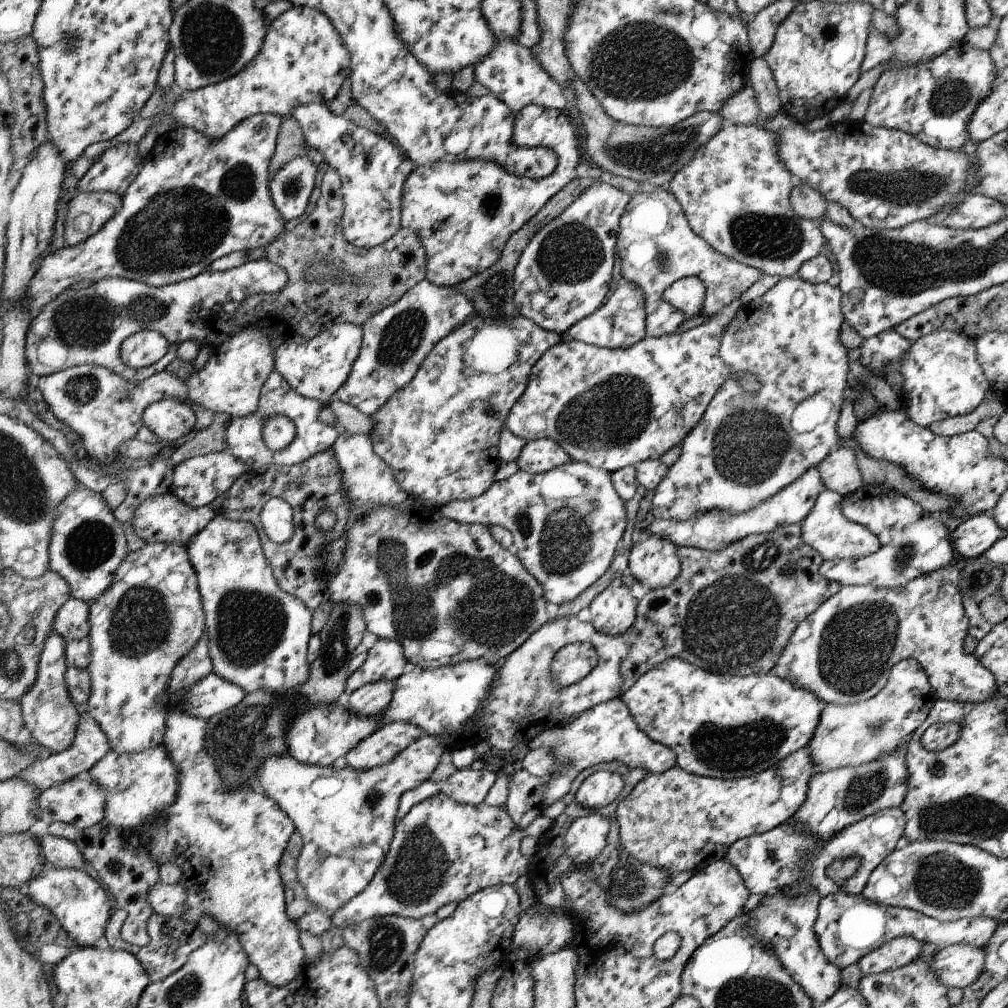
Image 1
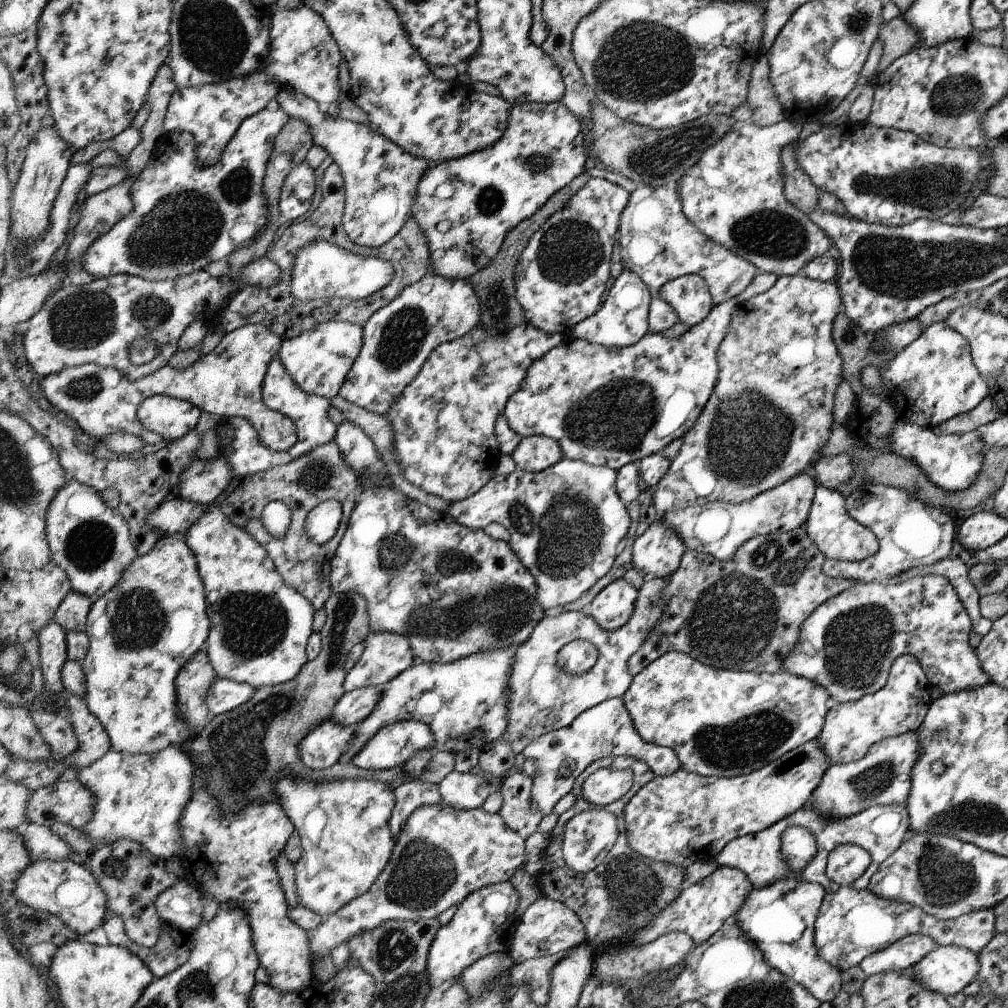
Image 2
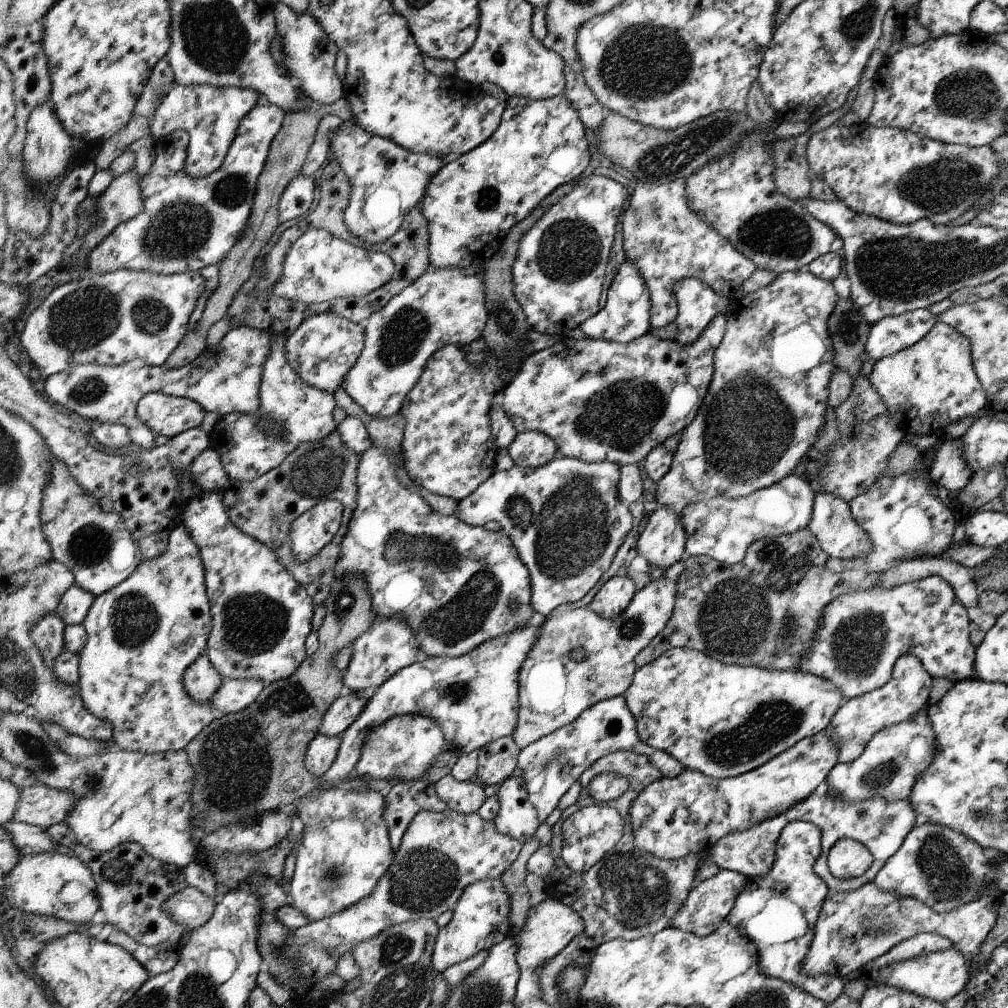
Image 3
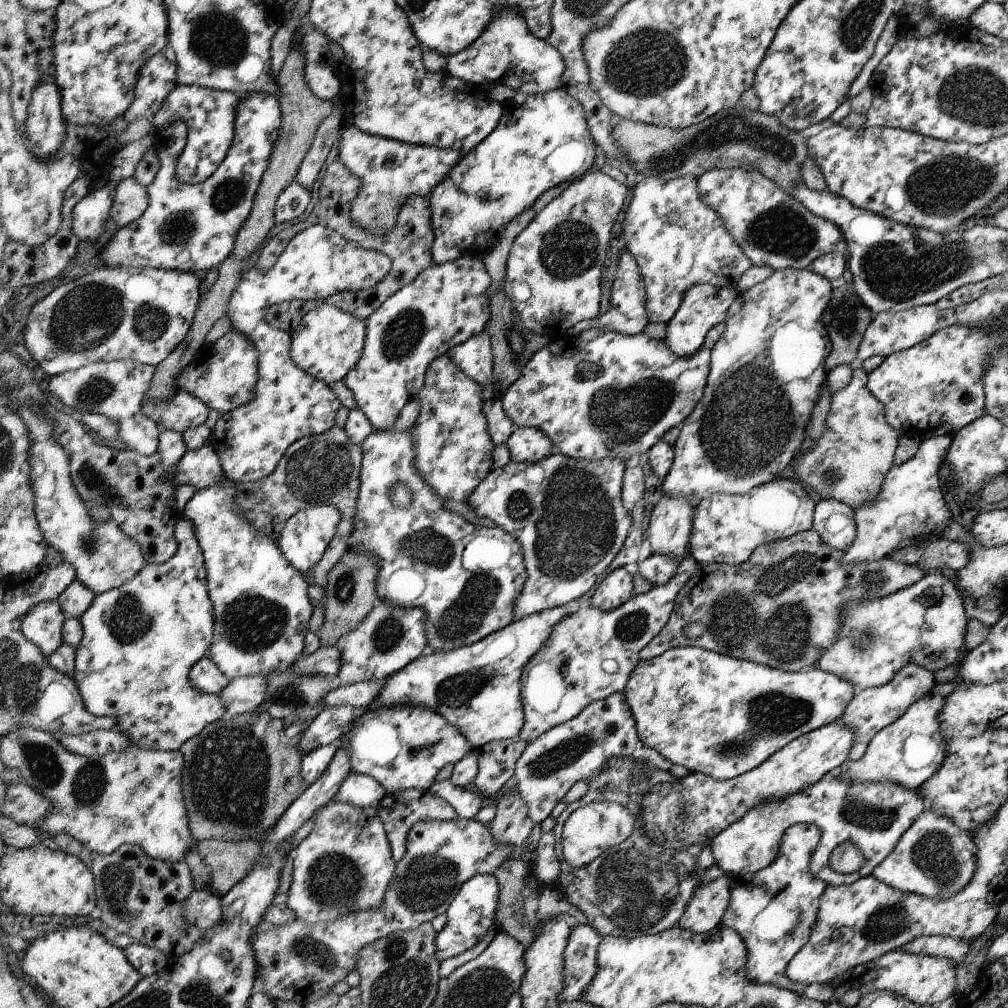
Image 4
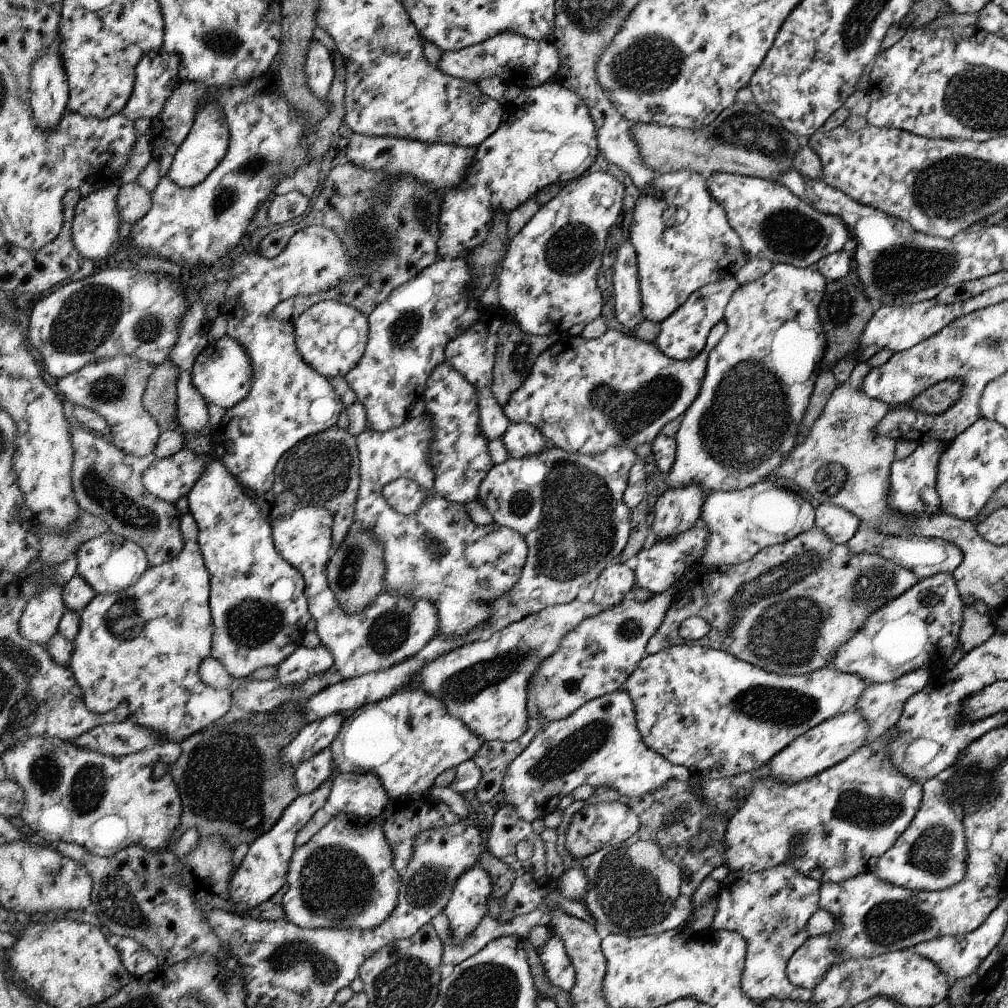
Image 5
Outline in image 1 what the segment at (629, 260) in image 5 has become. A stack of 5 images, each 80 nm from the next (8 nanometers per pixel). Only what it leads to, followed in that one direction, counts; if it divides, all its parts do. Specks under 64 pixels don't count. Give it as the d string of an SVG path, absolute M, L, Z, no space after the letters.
M621 281L618 289L610 295L609 301L596 313L577 322L572 329L561 334L565 343L582 341L589 345L608 347L609 349L627 349L640 342L646 334L645 296L634 283Z

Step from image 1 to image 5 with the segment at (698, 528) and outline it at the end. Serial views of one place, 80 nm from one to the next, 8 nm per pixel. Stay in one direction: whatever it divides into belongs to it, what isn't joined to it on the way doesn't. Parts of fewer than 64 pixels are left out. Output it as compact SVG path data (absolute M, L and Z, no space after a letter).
M766 482L743 490L717 491L706 497L702 506L702 520L710 530L706 554L702 554L704 568L735 566L750 561L770 546L788 542L814 527L814 508L802 500L800 494L788 488L778 488Z

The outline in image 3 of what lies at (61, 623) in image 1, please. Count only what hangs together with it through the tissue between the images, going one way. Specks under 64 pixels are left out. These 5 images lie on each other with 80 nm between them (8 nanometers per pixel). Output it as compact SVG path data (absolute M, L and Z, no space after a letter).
M76 584L69 592L66 592L57 612L66 620L67 625L84 624L96 600L96 594Z

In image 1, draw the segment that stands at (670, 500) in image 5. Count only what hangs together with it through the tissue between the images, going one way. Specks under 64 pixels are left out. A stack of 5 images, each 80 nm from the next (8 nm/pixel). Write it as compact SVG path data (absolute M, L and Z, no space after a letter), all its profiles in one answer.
M649 534L649 536L636 543L629 555L629 570L628 573L632 574L640 583L642 590L656 590L672 584L674 578L681 574L681 559L680 548L656 534Z

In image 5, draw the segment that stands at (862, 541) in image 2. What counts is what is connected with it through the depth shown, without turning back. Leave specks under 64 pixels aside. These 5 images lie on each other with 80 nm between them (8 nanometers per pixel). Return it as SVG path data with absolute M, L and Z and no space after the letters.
M820 504L817 510L817 526L826 532L832 542L847 544L856 534L861 520L844 508L832 504Z

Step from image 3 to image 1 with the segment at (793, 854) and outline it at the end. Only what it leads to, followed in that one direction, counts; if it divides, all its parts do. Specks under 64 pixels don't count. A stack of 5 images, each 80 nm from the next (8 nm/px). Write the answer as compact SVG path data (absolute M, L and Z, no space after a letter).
M778 890L772 895L764 895L759 905L748 912L750 934L753 934L758 942L776 952L782 966L789 970L793 980L804 988L806 994L813 1000L813 1007L824 1004L842 986L841 970L836 964L828 962L813 930L820 899L821 896L816 890L791 899L786 890Z

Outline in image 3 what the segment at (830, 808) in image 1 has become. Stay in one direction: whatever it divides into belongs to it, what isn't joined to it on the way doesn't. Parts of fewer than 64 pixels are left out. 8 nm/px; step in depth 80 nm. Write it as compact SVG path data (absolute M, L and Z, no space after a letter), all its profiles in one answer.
M929 705L924 706L910 720L883 729L854 762L838 763L823 783L828 792L834 792L834 796L842 798L844 802L862 802L868 798L884 798L892 802L911 797L914 786L934 762L938 750L928 709Z

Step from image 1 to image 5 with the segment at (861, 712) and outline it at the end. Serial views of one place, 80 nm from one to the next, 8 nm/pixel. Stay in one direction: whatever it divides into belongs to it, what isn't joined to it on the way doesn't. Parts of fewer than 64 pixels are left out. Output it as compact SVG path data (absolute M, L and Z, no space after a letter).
M912 670L893 682L868 686L855 706L868 718L870 724L866 744L874 742L880 734L885 734L886 730L897 725L906 702L920 690L925 690L933 673L931 670Z

